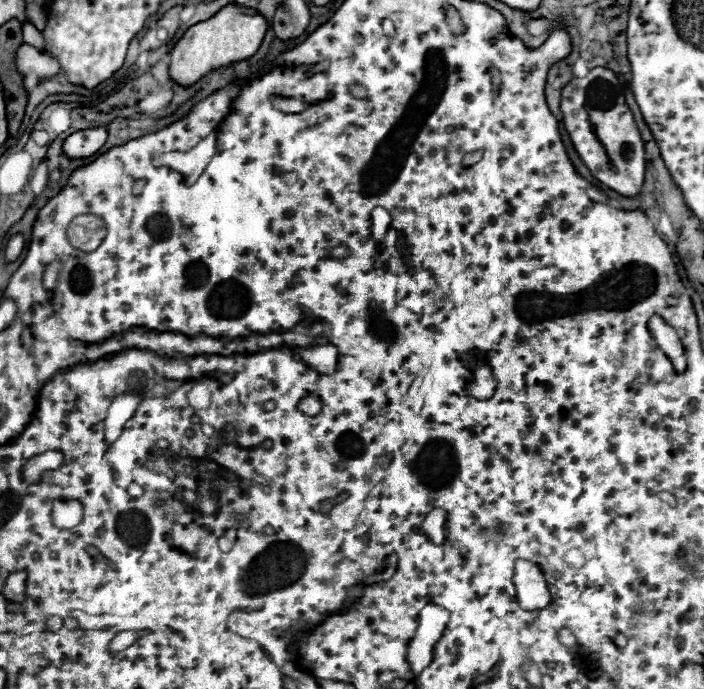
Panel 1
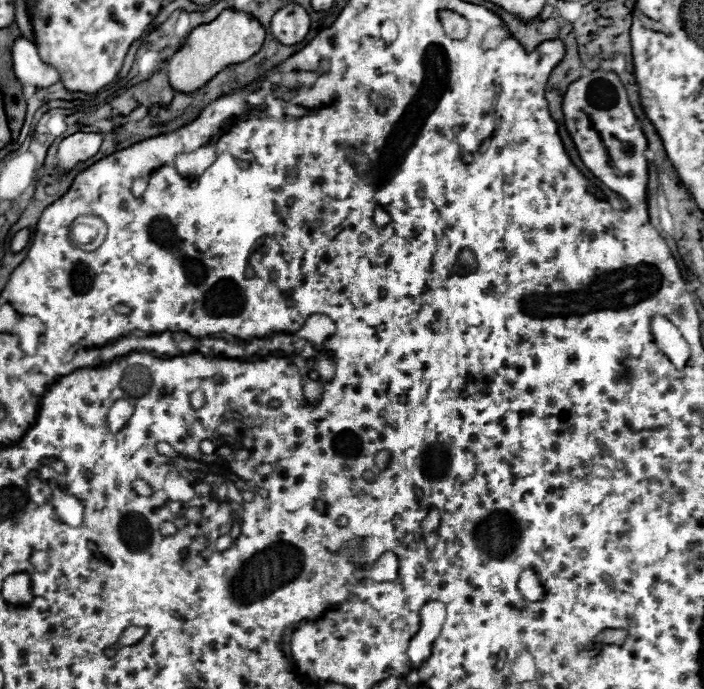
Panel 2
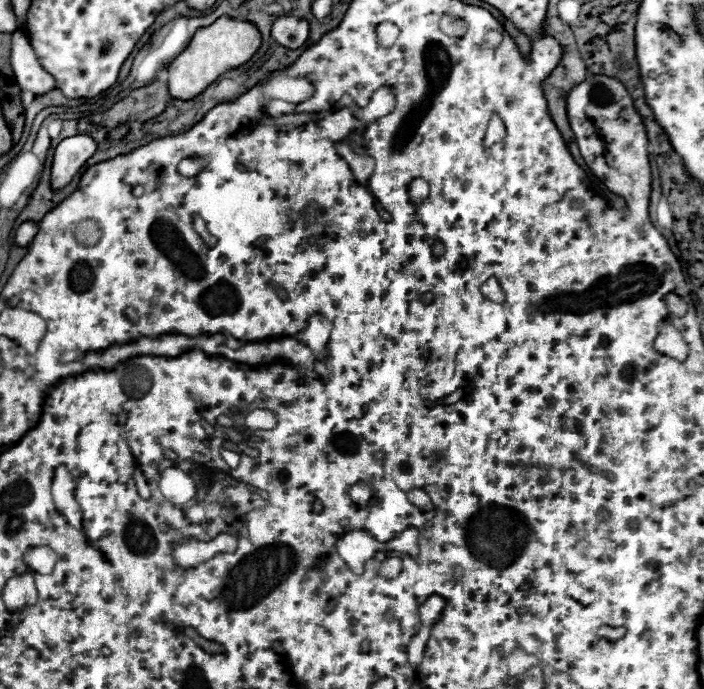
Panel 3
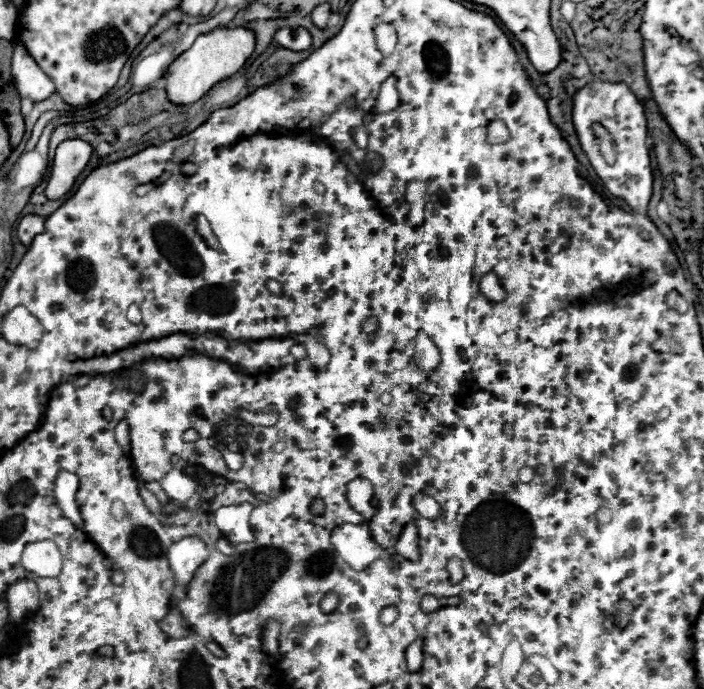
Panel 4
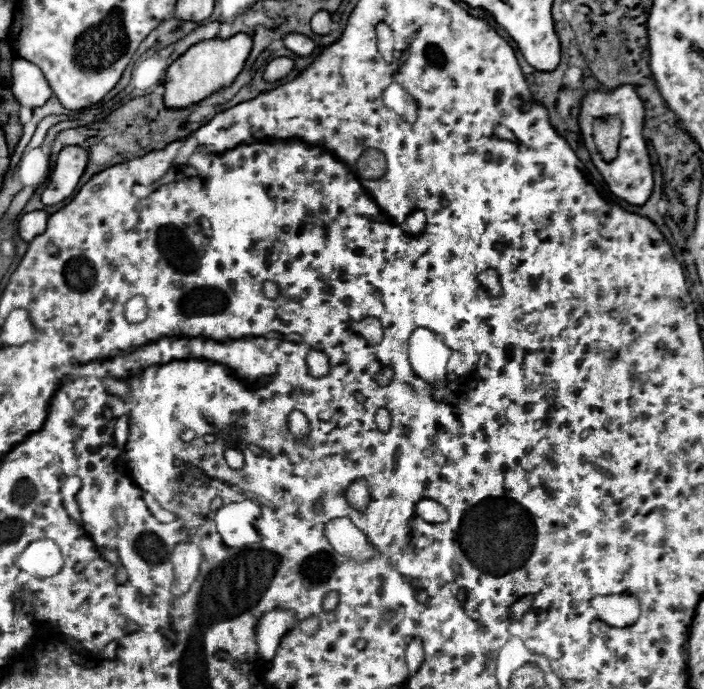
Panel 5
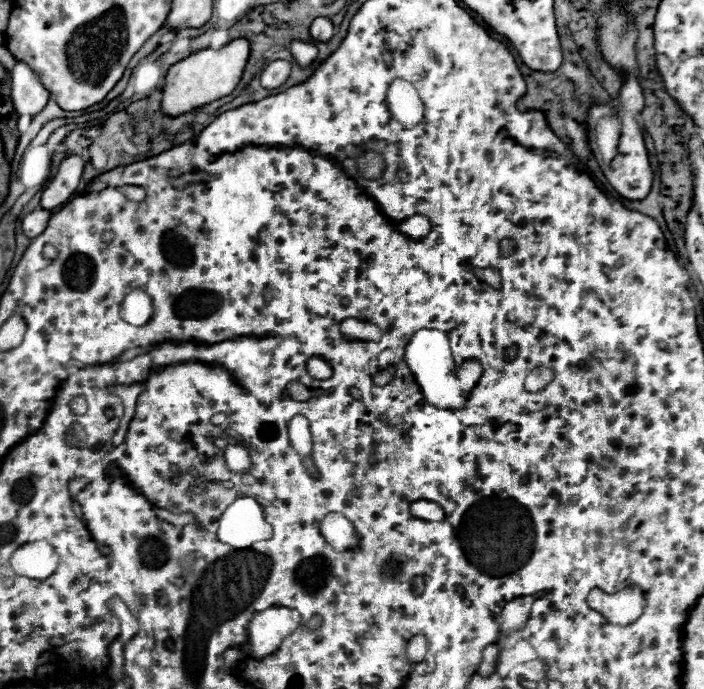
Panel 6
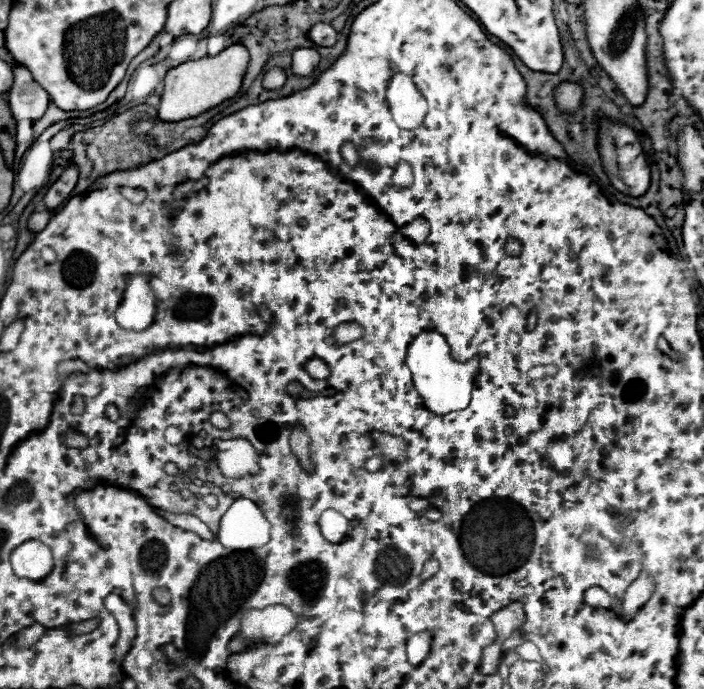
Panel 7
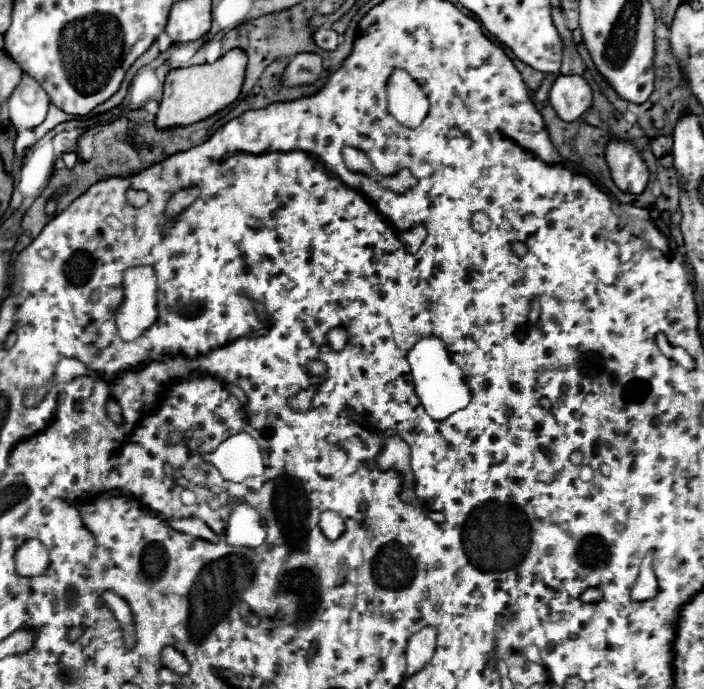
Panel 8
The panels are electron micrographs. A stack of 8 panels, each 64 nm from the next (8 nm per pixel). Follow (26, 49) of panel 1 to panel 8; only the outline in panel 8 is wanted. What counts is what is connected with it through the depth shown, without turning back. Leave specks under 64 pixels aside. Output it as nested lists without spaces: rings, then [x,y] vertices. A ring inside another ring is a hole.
[[[22,72],[20,84],[14,88],[12,96],[6,102],[8,120],[14,124],[16,132],[38,126],[46,118],[48,106],[50,106],[48,94],[30,74]]]

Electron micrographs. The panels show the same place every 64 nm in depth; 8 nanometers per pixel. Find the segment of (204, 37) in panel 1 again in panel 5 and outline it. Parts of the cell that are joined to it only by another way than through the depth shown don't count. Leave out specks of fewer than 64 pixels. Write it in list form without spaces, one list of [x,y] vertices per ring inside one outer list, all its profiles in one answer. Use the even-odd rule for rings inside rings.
[[[238,32],[226,40],[200,40],[190,46],[178,60],[174,60],[164,78],[164,104],[168,108],[188,108],[198,100],[222,90],[234,82],[234,78],[242,72],[246,58],[252,52],[252,36]]]

